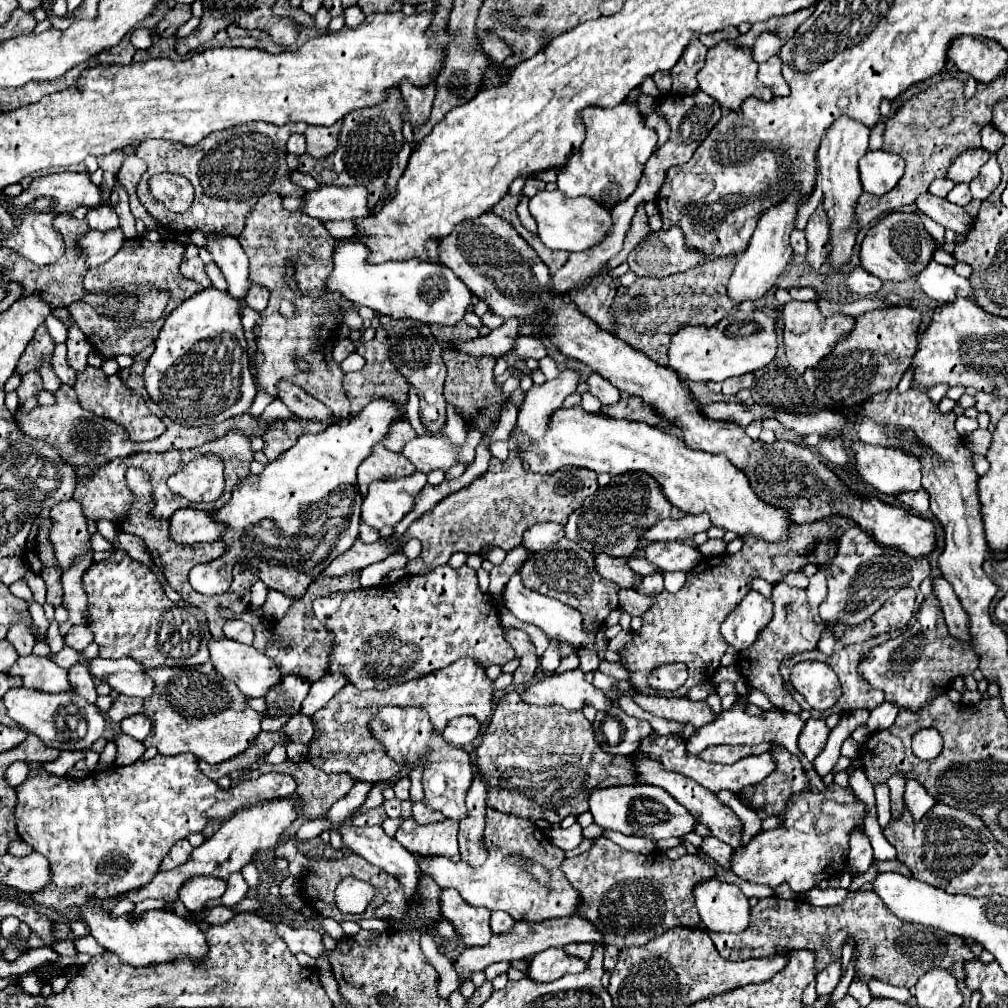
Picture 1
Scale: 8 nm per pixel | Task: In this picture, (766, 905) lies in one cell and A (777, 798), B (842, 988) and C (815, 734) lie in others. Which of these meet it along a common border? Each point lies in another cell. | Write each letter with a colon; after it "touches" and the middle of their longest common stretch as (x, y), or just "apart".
A: apart
B: touches (856, 961)
C: apart

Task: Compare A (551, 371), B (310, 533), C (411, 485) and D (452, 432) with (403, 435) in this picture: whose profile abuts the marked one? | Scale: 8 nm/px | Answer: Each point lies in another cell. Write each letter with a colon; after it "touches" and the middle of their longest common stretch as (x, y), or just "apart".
A: apart
B: touches (390, 429)
C: apart
D: apart

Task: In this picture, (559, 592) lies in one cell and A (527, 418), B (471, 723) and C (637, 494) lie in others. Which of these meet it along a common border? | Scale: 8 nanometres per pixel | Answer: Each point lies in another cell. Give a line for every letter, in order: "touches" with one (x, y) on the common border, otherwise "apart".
A: apart
B: apart
C: touches (579, 544)

